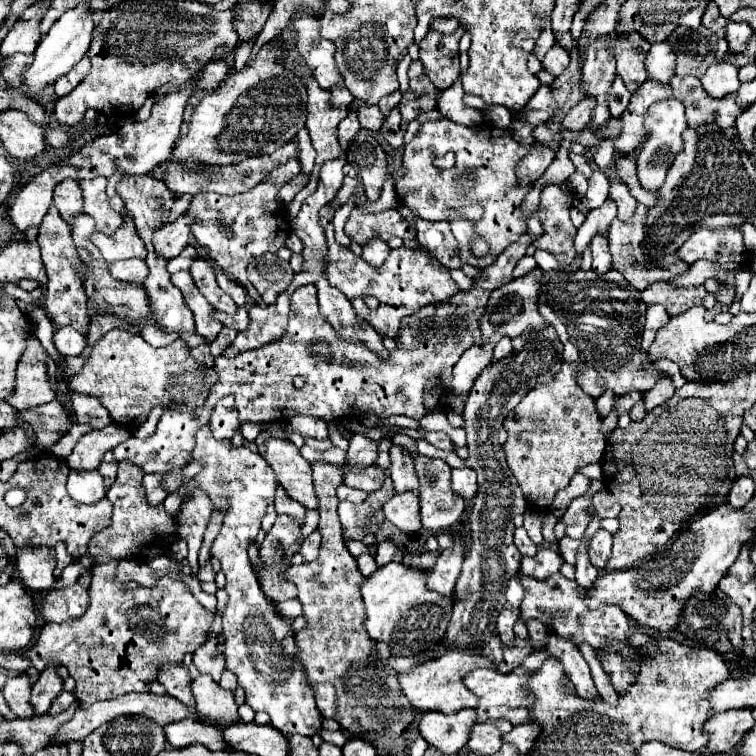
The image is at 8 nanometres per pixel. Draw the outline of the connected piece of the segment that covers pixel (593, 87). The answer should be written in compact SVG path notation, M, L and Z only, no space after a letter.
M597 38L585 48L585 66L583 66L583 86L585 86L585 98L595 100L595 108L591 112L591 124L587 130L597 138L603 140L603 136L597 134L601 126L605 126L611 118L609 114L609 102L607 92L615 80L615 66L613 66L613 54L609 54L609 48L605 46L603 38Z

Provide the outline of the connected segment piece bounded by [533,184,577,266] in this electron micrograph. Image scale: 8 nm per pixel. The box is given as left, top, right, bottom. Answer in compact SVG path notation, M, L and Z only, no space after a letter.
M549 184L541 192L541 222L545 222L545 234L533 244L539 250L551 252L559 264L571 264L575 258L573 238L577 228L571 224L569 198L561 192L559 184Z

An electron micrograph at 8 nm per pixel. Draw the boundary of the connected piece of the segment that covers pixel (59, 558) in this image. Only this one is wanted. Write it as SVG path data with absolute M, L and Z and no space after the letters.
M61 542L55 546L55 562L57 562L55 572L53 572L55 578L59 578L61 572L63 572L63 568L73 562L73 558L69 558L69 554L67 554L67 550L65 550L65 544L61 544Z

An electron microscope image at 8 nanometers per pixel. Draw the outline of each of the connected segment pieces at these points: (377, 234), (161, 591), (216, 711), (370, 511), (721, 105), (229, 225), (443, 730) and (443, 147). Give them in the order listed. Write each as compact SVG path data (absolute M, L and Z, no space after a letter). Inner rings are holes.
M357 206L351 210L349 220L345 222L345 234L351 238L351 242L357 242L361 246L369 244L371 240L389 240L391 236L399 238L415 238L413 228L401 218L397 210L385 210L385 212L361 212Z
M117 560L105 564L95 564L91 568L93 582L89 586L89 606L81 618L73 618L63 624L45 624L33 648L27 650L31 664L43 672L47 666L63 664L69 674L75 678L77 700L81 706L91 706L99 700L111 700L127 692L149 692L145 682L155 680L157 666L163 662L181 662L187 652L195 652L205 640L207 630L213 624L213 614L207 612L191 594L191 590L181 580L171 580L167 576L159 578L153 588L143 588L137 582L119 582L115 580Z
M201 674L191 682L197 710L209 718L239 718L231 690L223 690L209 674Z
M385 476L385 482L379 490L371 492L361 504L353 502L339 502L339 518L343 526L343 538L349 540L361 540L365 534L357 532L365 524L381 524L385 518L381 514L381 506L395 494L393 482L389 476Z
M673 76L671 78L673 98L685 106L687 122L691 128L703 124L717 124L719 128L731 128L741 108L735 104L735 94L723 98L711 98L705 94L701 82L695 76Z
M289 158L285 164L277 166L269 172L255 188L235 196L219 196L219 194L195 194L187 214L195 218L191 224L191 232L197 244L207 252L207 256L223 268L231 280L239 282L251 300L259 300L261 296L247 280L247 266L253 258L263 256L265 252L277 252L285 246L289 236L289 214L287 208L277 202L277 192L281 184L299 174L299 160Z
M463 708L455 714L423 714L419 720L419 736L439 752L455 754L465 746L469 726L473 724L473 708Z
M427 120L421 124L417 136L403 148L403 166L405 174L397 178L395 192L401 204L409 206L413 214L421 216L429 222L447 220L451 224L451 232L459 242L459 258L465 264L475 268L485 268L497 260L497 256L513 242L519 240L527 232L527 218L523 216L523 200L533 190L533 184L521 182L515 174L517 164L523 156L527 156L535 144L515 142L509 130L499 130L495 126L461 126L441 120ZM447 152L455 152L455 166L449 170L441 170L433 164L435 158L445 156ZM469 202L477 202L485 208L481 220L471 226L465 220L455 220L451 208L463 206ZM473 236L483 236L489 242L487 258L475 258L469 252L469 242Z

